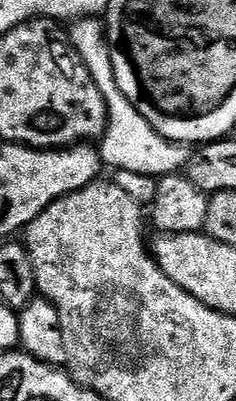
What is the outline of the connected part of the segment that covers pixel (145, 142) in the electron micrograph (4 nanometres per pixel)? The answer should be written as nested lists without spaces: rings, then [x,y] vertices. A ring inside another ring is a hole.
[[[89,17],[73,22],[66,34],[72,42],[73,51],[78,53],[78,57],[82,57],[94,85],[98,85],[98,93],[102,93],[106,101],[108,128],[104,130],[104,137],[98,143],[103,166],[118,171],[130,169],[130,173],[146,173],[157,177],[177,174],[188,162],[189,148],[162,137],[152,128],[150,121],[146,121],[146,117],[142,117],[142,113],[138,113],[138,109],[134,109],[134,105],[126,101],[112,75],[112,53],[108,50],[105,24],[99,18]]]

